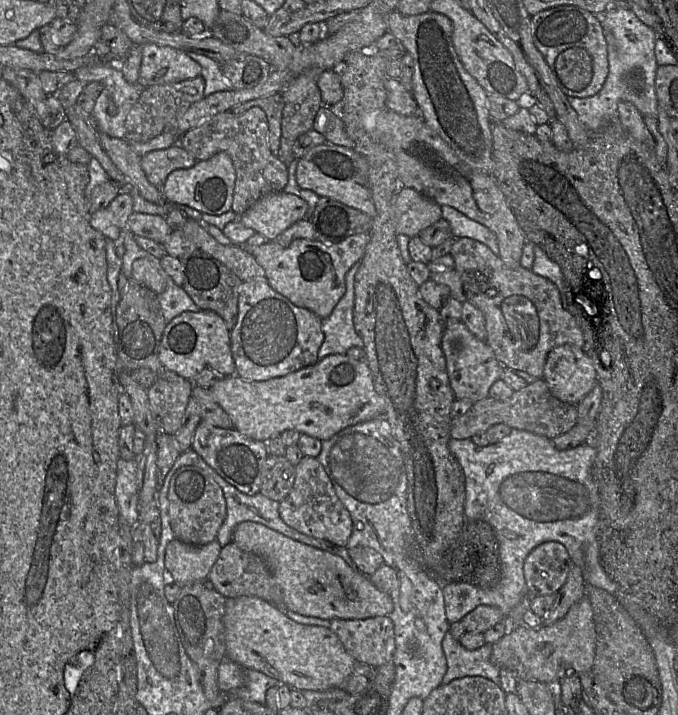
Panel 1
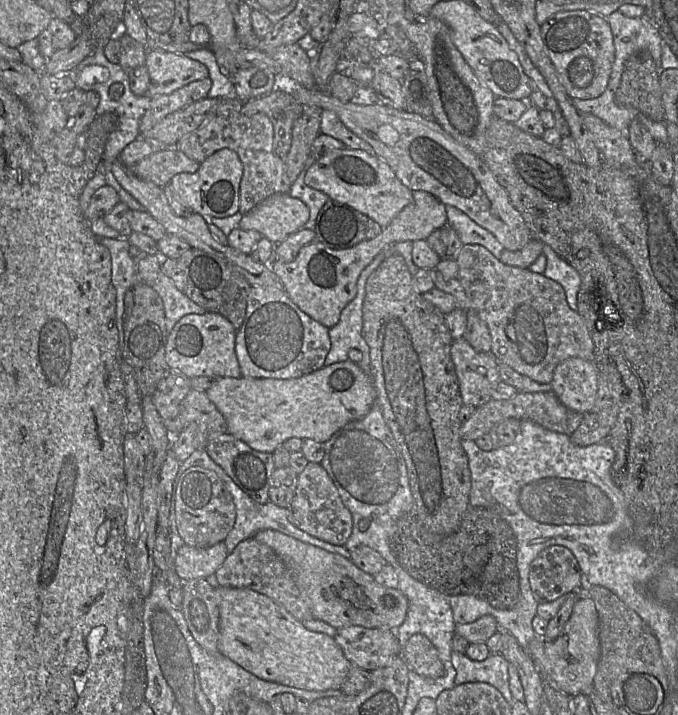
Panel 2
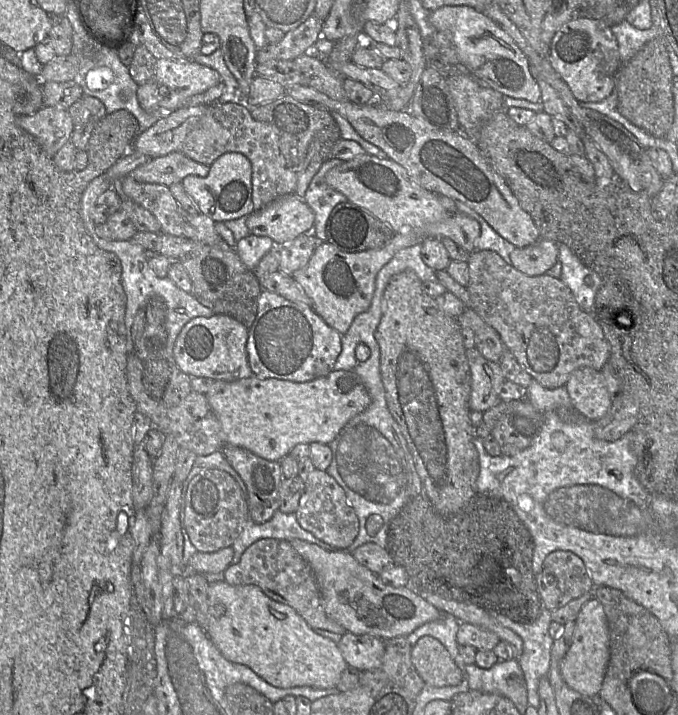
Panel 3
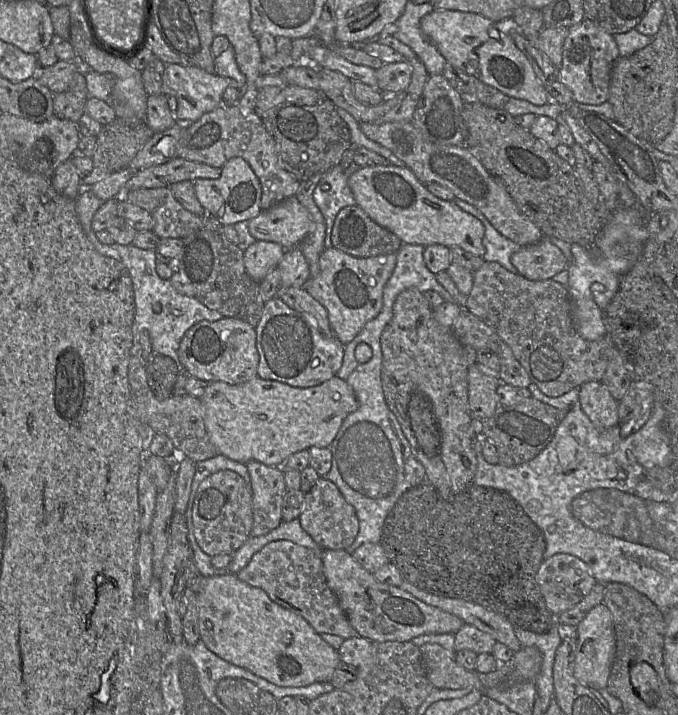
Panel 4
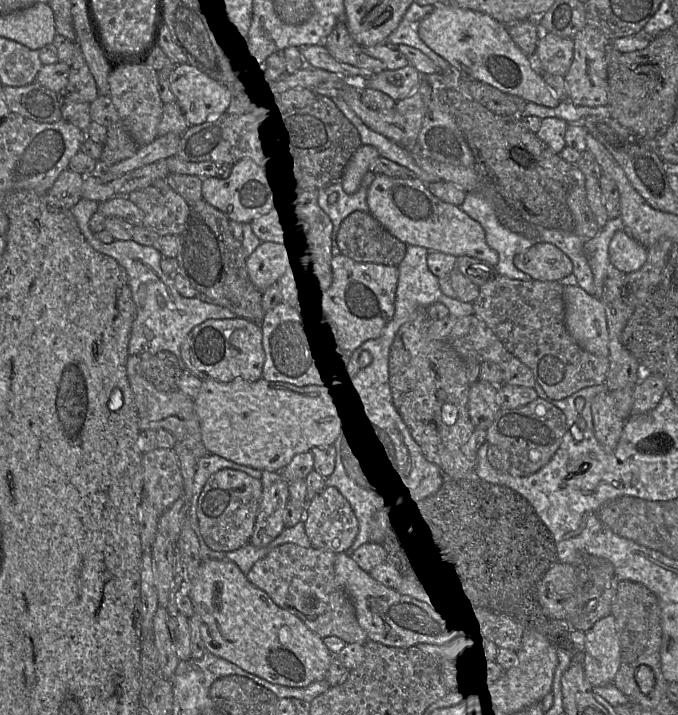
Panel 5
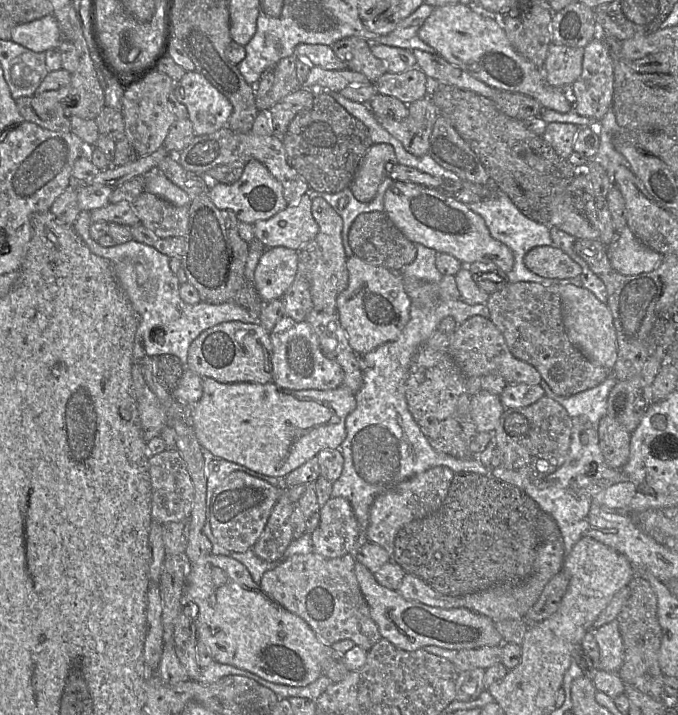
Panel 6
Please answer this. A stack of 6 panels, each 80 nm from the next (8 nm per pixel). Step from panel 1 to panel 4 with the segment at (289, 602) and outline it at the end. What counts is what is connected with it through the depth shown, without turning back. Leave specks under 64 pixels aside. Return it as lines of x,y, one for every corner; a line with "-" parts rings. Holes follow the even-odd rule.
322,550
327,585
358,635
374,642
408,642
424,634
456,634
464,625
457,616
429,605
400,587
381,583
346,550

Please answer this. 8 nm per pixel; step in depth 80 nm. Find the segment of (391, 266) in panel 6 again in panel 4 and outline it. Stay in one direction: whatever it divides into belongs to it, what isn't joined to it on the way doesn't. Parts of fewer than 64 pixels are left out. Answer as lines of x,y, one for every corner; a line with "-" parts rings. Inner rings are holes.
348,206
337,214
330,237
336,250
356,258
396,254
403,242
372,221
358,206

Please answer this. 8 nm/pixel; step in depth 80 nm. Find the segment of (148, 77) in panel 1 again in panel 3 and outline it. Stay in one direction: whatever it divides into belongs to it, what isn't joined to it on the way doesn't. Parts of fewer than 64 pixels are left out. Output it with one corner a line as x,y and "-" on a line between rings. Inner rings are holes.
168,58
156,60
153,80
159,92
160,109
165,112
171,112
184,107
188,98
201,94
221,82
217,71
194,60

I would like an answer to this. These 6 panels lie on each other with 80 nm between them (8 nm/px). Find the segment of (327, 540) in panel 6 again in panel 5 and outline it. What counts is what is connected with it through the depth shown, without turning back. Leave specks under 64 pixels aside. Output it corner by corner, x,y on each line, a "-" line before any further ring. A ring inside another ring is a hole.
326,486
319,495
308,502
303,523
313,548
335,554
346,552
359,533
359,523
350,503
336,488
330,486

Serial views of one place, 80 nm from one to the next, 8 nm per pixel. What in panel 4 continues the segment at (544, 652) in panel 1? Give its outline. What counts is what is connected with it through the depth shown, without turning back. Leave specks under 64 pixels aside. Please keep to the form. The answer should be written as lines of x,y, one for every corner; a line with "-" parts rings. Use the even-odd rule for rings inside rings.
604,603
593,607
577,625
577,639
573,672
584,686
599,691
606,688
616,652
616,639
610,610

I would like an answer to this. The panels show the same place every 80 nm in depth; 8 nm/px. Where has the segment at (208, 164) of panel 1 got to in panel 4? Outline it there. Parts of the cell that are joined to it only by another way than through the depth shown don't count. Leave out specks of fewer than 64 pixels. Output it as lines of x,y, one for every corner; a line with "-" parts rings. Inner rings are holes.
235,157
221,168
217,179
199,178
193,181
195,194
206,214
217,218
222,225
234,225
249,221
261,211
261,184
249,164
242,158

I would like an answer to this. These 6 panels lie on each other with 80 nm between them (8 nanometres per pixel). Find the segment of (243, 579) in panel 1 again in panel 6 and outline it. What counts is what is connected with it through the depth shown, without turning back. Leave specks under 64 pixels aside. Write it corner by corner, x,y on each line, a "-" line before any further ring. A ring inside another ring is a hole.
311,552
279,561
277,567
263,574
258,584
260,589
286,610
305,620
322,642
331,646
341,640
351,640
367,652
382,639
360,590
353,555
329,559

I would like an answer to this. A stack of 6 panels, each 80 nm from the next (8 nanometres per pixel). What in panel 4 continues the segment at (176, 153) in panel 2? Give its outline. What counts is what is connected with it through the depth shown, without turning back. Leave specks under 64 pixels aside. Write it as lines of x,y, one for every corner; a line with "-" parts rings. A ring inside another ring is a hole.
177,157
166,163
137,171
126,183
123,194
127,190
169,187
177,182
194,181
199,178
217,179
220,175
221,168

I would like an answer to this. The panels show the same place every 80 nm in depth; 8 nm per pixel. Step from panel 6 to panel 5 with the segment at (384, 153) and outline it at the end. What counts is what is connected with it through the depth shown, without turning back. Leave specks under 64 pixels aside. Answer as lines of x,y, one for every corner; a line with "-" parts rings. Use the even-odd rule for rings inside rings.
362,145
356,150
348,162
341,183
345,193
351,195
356,193
362,186
364,177
371,173
370,165
372,161
380,156
376,148

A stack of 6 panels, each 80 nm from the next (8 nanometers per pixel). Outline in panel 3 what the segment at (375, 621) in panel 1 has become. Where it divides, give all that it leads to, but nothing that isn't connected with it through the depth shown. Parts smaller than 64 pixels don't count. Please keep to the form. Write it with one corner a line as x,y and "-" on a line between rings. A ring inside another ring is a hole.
346,632
337,644
348,666
361,672
380,666
385,652
385,640
371,635

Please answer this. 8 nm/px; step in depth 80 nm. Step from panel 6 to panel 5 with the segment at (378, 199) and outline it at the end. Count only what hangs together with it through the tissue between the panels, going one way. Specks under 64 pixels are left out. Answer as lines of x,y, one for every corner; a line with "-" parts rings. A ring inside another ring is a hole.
368,173
359,190
351,195
344,192
341,181
321,188
321,202
332,222
332,238
334,240
342,221
349,214
355,211
368,212
367,187
372,180
373,174

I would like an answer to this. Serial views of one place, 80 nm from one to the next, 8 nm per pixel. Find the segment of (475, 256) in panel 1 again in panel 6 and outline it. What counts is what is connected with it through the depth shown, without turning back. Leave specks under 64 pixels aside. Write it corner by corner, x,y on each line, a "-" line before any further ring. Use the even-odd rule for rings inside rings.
507,282
490,294
485,304
489,319
500,330
512,354
532,366
540,373
550,389
560,396
571,396
602,383
610,371
585,357
570,341
563,322
559,286
543,286
537,283

